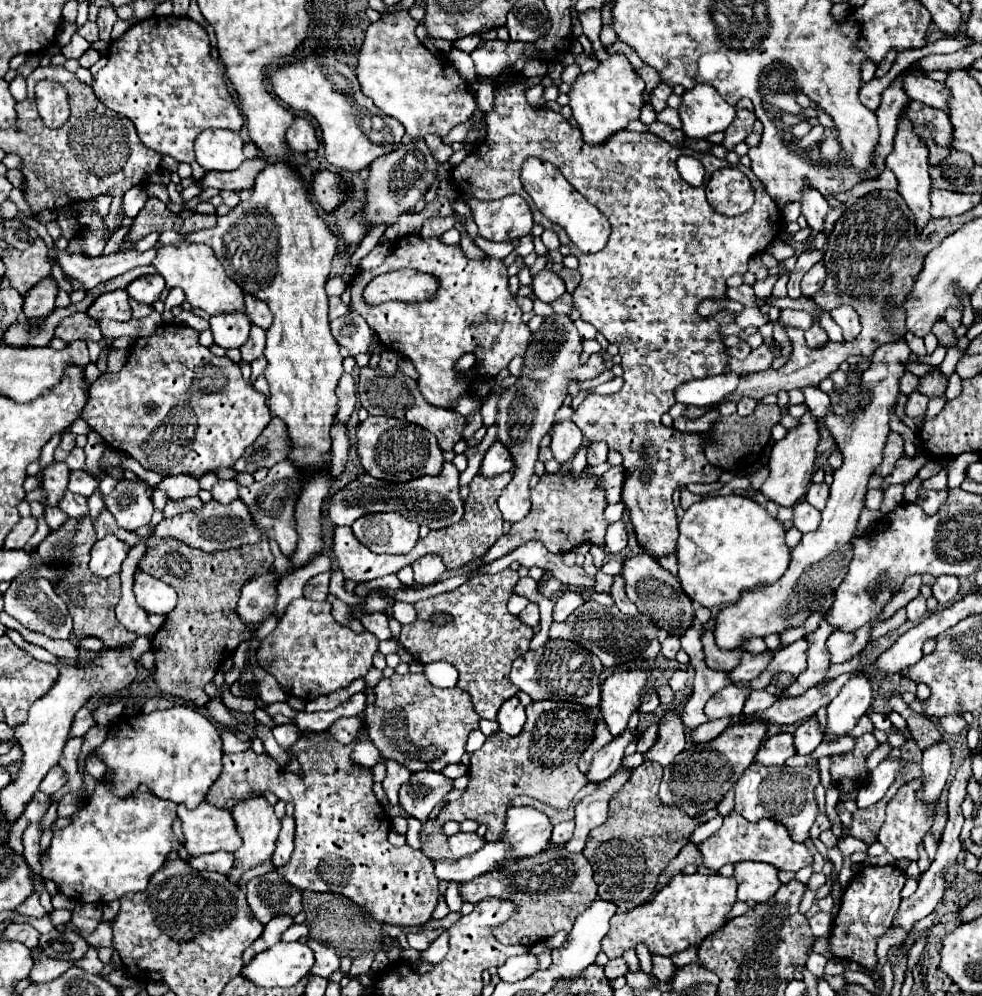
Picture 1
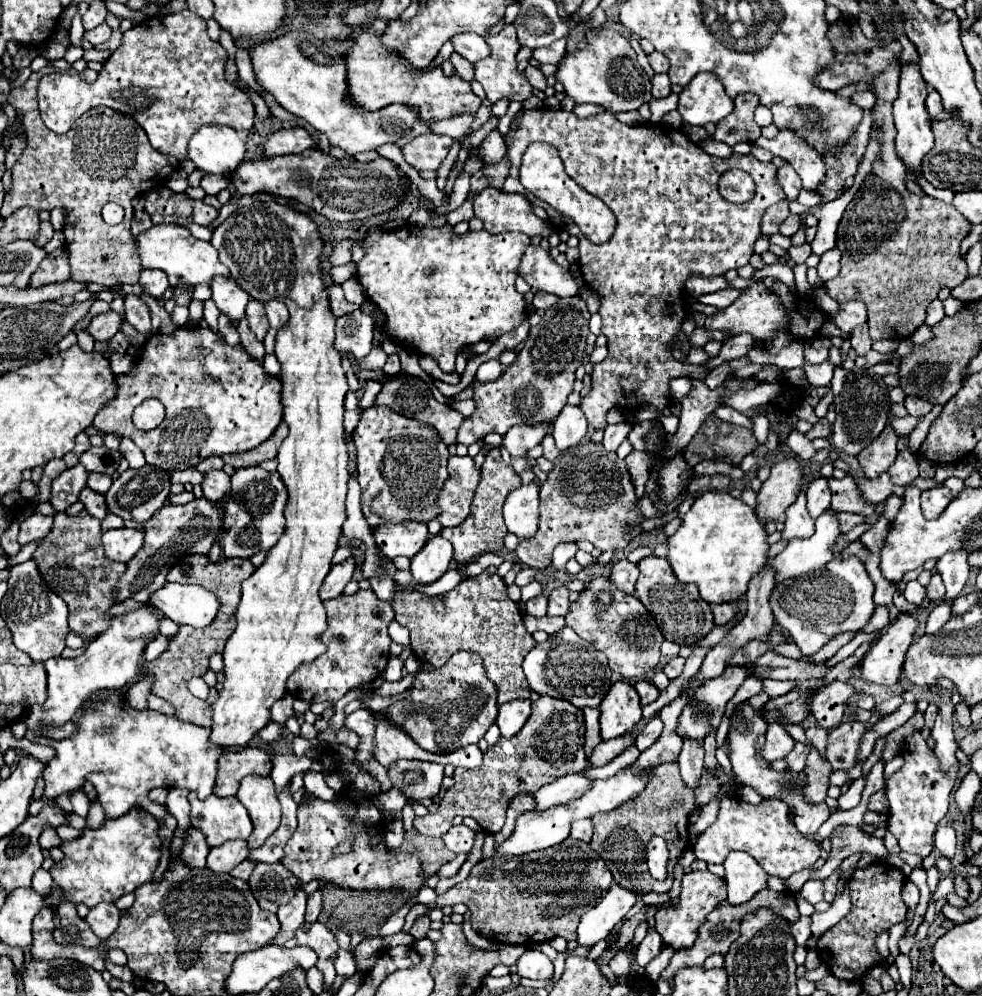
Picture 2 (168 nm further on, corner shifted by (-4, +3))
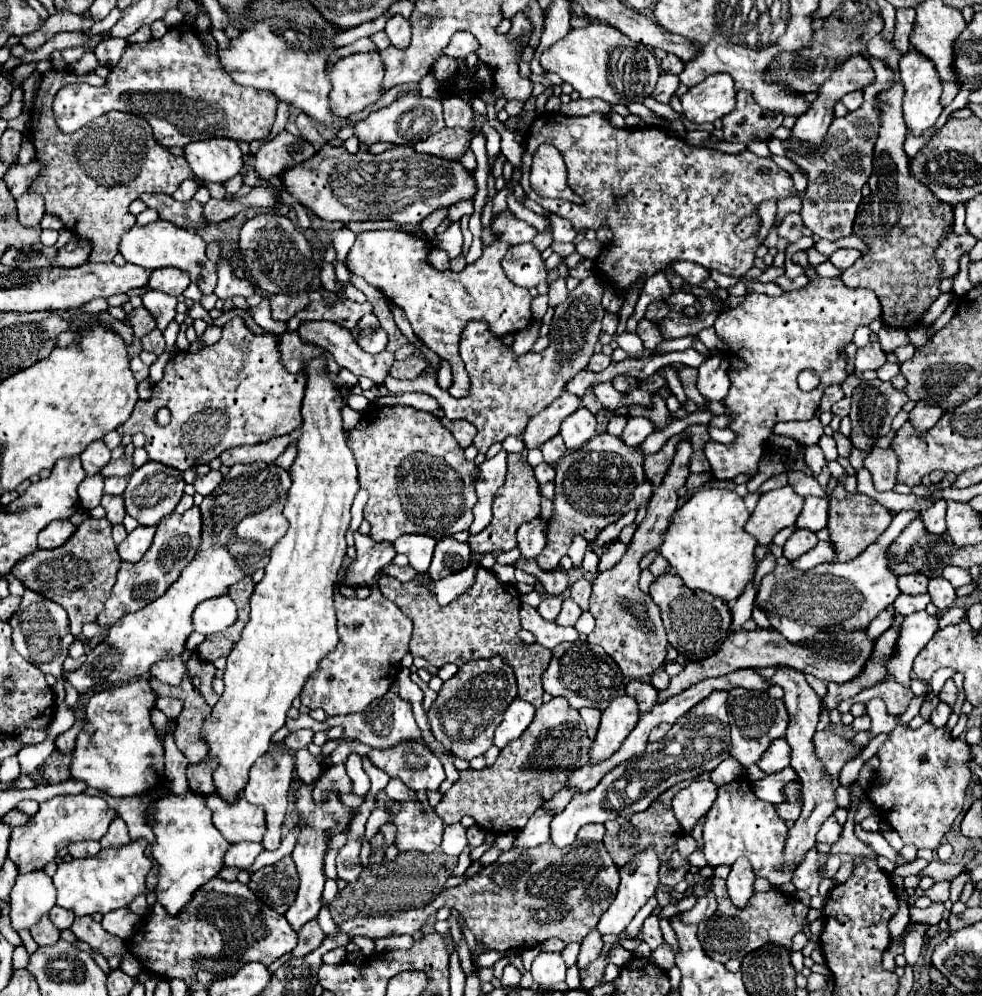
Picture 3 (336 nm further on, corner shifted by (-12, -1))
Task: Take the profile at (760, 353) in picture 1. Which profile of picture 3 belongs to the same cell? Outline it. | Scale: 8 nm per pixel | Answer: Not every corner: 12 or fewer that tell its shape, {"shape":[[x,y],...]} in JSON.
{"shape":[[711,355],[699,367],[697,387],[709,401],[729,391],[729,359]]}

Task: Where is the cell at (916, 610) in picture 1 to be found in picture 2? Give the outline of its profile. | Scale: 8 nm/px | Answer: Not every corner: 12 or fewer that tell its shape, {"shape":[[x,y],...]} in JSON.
{"shape":[[915,579],[905,585],[905,599],[921,605],[925,587]]}

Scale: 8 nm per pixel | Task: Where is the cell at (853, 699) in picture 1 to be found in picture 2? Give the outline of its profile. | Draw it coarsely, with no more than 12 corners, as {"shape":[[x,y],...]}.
{"shape":[[901,613],[865,655],[863,679],[899,683],[919,621]]}

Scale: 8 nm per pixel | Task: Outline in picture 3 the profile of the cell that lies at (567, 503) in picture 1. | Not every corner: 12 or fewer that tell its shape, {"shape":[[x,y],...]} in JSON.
{"shape":[[603,433],[557,463],[541,569],[649,507],[639,447]]}

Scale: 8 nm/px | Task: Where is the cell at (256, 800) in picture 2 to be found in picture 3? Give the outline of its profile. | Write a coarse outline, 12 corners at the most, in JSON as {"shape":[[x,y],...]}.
{"shape":[[281,745],[249,771],[243,797],[265,809],[263,849],[281,845],[295,759]]}

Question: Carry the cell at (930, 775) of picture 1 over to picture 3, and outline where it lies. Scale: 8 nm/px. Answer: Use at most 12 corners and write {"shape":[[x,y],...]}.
{"shape":[[951,679],[943,685],[939,701],[955,707],[957,687]]}

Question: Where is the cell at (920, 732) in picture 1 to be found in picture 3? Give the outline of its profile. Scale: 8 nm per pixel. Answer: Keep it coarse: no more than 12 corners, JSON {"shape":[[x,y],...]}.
{"shape":[[939,703],[931,713],[935,727],[945,727],[951,707]]}

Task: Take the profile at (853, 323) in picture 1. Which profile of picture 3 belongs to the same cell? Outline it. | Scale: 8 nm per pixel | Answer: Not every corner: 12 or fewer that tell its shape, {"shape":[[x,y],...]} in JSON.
{"shape":[[879,341],[857,349],[855,371],[879,369],[887,355]]}

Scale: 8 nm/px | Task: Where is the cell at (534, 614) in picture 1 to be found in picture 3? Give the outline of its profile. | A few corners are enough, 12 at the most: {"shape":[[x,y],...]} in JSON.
{"shape":[[547,597],[537,611],[545,621],[555,621],[563,597]]}

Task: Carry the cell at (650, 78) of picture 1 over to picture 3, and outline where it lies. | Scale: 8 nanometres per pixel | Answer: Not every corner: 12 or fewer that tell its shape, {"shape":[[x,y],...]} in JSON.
{"shape":[[675,55],[661,59],[665,73],[679,75],[683,71],[683,61]]}

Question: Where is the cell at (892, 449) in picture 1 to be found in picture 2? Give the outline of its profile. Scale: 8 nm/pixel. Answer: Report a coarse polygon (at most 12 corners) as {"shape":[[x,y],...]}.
{"shape":[[891,427],[861,455],[867,479],[879,477],[897,457],[897,439]]}

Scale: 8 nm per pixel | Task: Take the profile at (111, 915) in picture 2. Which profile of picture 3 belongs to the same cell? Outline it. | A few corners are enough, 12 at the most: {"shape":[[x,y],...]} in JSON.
{"shape":[[123,907],[105,913],[101,925],[117,937],[133,937],[141,919]]}

